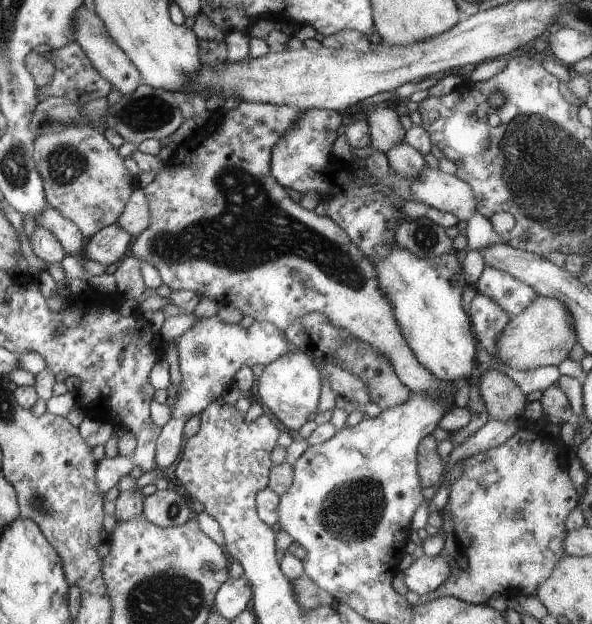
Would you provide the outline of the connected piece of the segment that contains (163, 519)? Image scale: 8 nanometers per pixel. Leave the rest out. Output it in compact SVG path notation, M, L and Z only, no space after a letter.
M170 485L167 489L157 489L155 493L146 496L142 514L157 526L176 527L192 517L192 510L189 499Z

